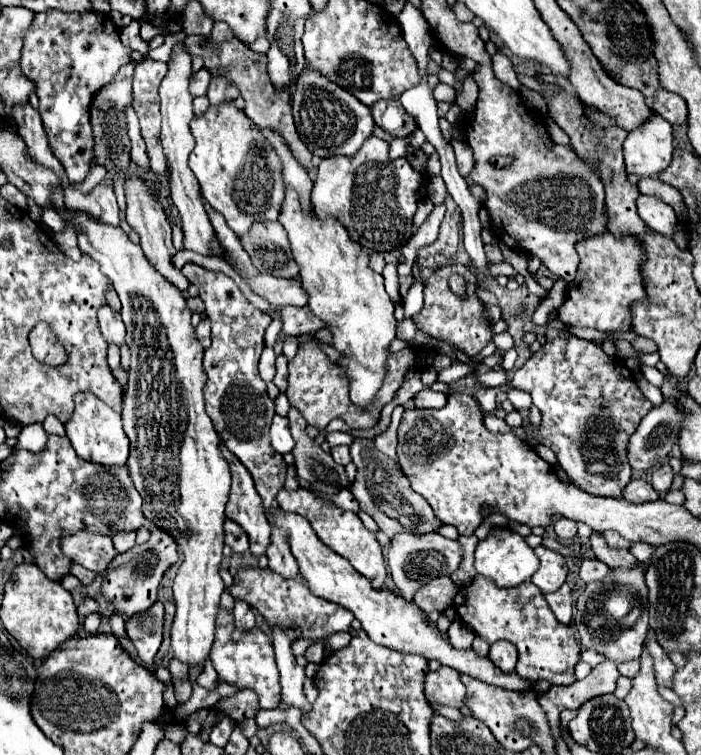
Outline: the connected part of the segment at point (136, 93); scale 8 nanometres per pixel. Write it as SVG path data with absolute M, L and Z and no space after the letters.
M151 58L137 62L133 74L133 98L135 98L133 108L139 116L141 136L147 144L151 170L157 176L169 176L169 164L159 142L161 116L159 116L159 92L157 92L165 74L167 74L167 64Z

